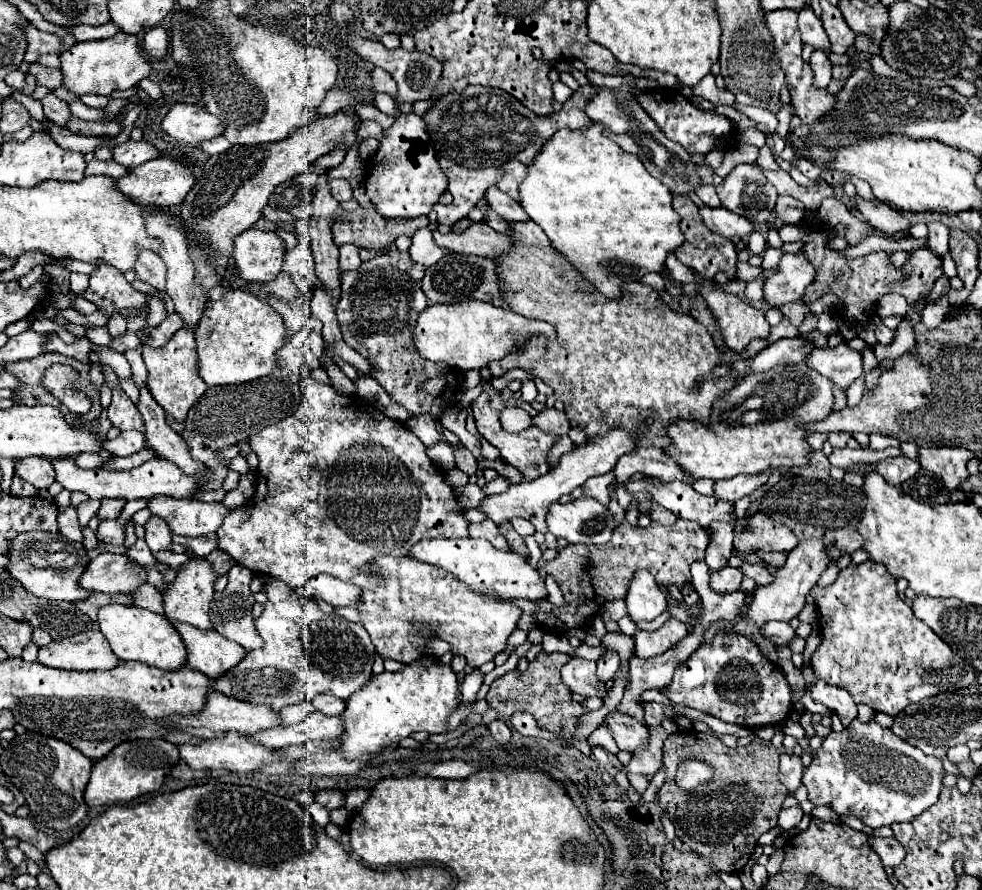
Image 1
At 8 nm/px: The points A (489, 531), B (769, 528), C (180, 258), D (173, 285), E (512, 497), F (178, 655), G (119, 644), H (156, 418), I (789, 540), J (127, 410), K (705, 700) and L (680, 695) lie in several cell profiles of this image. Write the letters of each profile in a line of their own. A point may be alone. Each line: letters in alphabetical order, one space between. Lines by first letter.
A
B I
C D
E
F G
H
J
K L

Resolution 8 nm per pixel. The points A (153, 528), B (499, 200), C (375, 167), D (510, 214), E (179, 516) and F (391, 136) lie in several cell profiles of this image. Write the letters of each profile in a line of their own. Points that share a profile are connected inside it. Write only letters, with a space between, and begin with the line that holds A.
A
B D
C F
E

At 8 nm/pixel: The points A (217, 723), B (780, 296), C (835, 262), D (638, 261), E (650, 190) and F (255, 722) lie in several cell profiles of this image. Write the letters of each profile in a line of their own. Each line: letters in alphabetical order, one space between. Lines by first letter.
A F
B
C
D E

